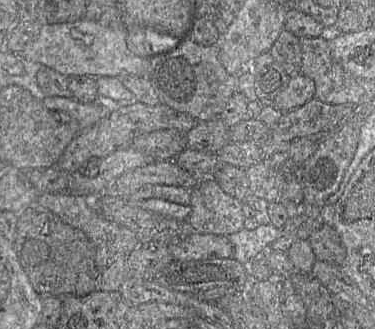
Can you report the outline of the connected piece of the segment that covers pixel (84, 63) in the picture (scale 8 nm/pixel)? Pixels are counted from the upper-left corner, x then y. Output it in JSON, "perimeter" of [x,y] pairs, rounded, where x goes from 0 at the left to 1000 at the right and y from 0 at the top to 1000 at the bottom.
{"perimeter":[[[224,55],[200,67],[101,79],[101,109],[53,161],[67,179],[109,191],[165,228],[315,234],[320,228],[395,231],[400,188],[355,164],[339,143],[339,109],[320,82],[283,85]]]}

